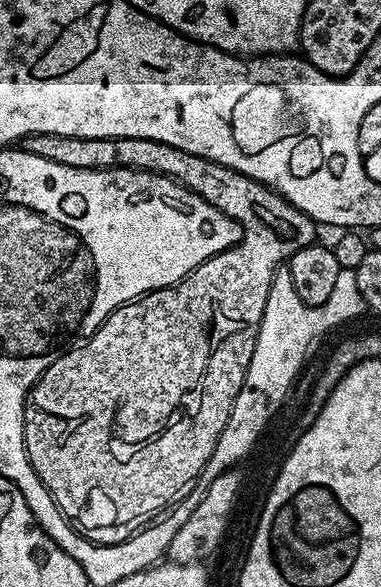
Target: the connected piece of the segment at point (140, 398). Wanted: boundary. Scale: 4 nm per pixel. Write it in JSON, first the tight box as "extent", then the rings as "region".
{"extent":[19,133,319,545],"region":[[[33,133],[19,142],[20,148],[31,155],[39,155],[39,159],[51,159],[51,163],[59,163],[63,167],[76,169],[142,169],[148,173],[158,173],[164,177],[172,177],[197,193],[211,207],[219,207],[223,215],[235,219],[241,225],[241,241],[231,246],[227,251],[207,259],[198,269],[191,270],[182,280],[166,289],[152,289],[151,292],[137,298],[136,301],[126,301],[97,328],[89,340],[70,349],[65,356],[55,359],[31,392],[25,398],[25,446],[31,459],[31,467],[35,467],[35,475],[47,487],[47,491],[55,499],[62,513],[79,530],[82,537],[95,541],[99,545],[114,545],[127,540],[138,529],[144,529],[158,515],[164,514],[178,499],[185,496],[187,490],[196,482],[203,471],[207,459],[211,459],[211,451],[215,451],[215,443],[227,427],[227,419],[231,415],[231,407],[239,395],[245,382],[247,367],[251,363],[251,355],[255,351],[255,339],[259,335],[261,320],[265,318],[265,310],[269,308],[269,292],[275,283],[273,277],[277,268],[282,268],[295,251],[314,244],[318,240],[319,226],[299,207],[295,207],[283,195],[269,189],[263,183],[235,171],[231,167],[223,167],[211,159],[203,159],[199,155],[191,155],[187,151],[179,151],[179,147],[171,147],[168,143],[159,143],[155,139],[131,139],[130,137],[108,137],[107,139],[87,139],[71,135],[51,135],[50,133]]]}

